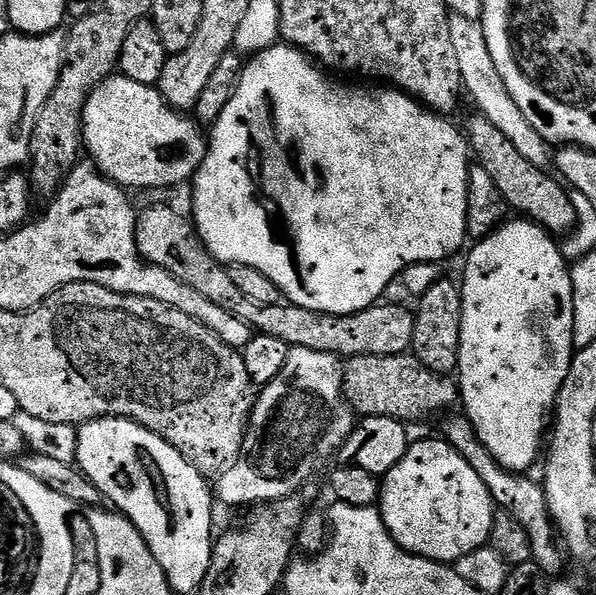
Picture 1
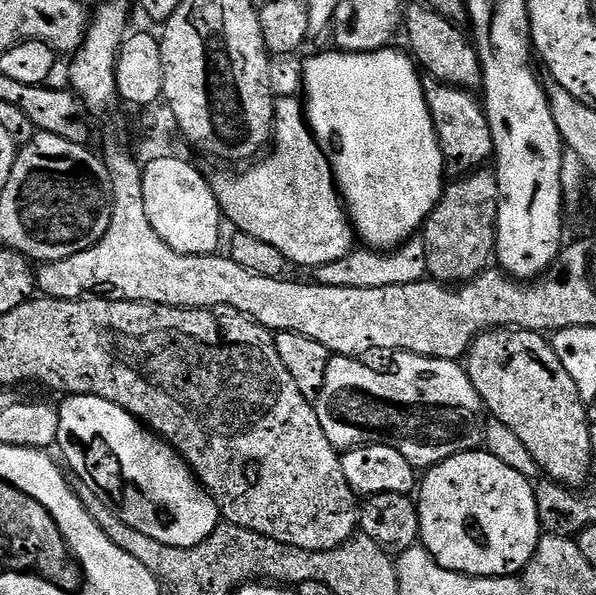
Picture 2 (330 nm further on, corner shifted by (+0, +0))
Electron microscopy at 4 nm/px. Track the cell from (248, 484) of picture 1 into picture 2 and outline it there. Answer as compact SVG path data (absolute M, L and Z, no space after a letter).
M400 354L389 368L375 368L364 358L333 355L326 366L326 382L314 400L318 422L337 450L362 444L388 444L409 460L413 468L427 470L460 452L475 452L484 442L486 409L474 390L465 365L455 360Z

